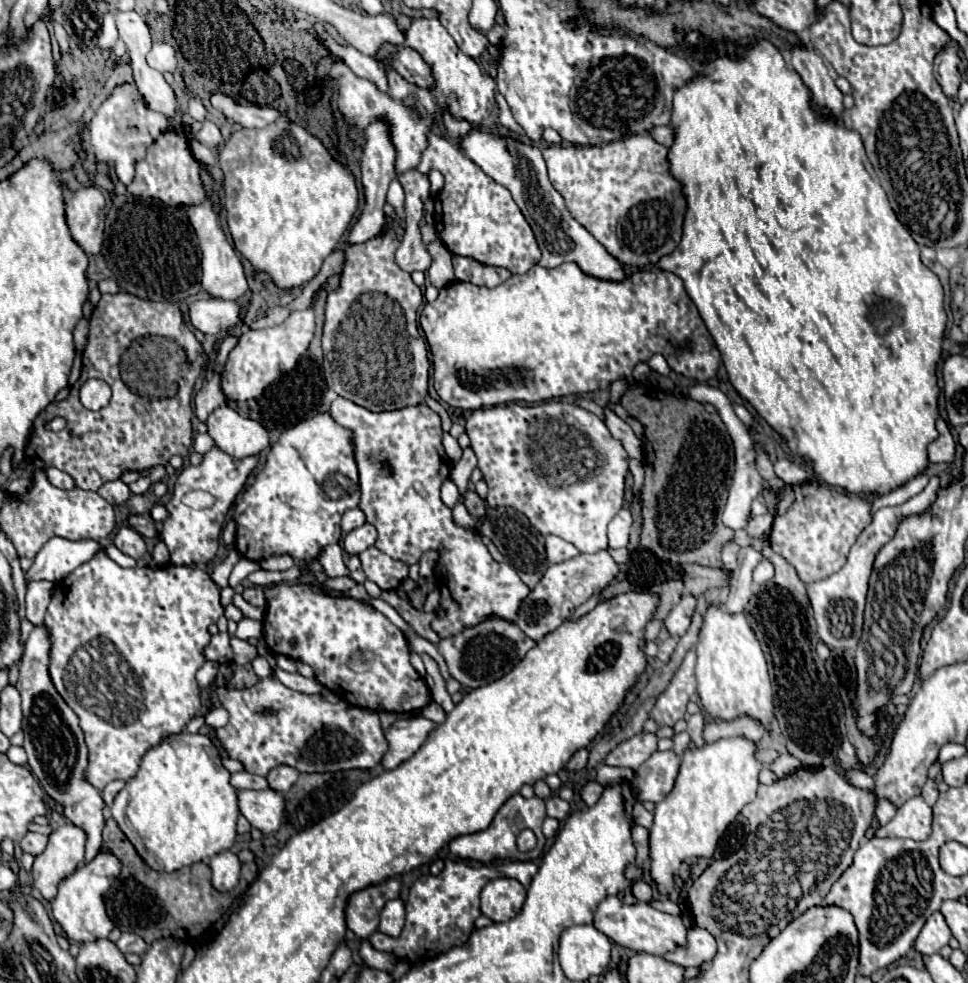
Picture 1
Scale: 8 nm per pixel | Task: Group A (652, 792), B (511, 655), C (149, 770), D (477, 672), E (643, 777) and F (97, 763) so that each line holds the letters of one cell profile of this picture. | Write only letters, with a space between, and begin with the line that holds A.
A E
B D
C
F

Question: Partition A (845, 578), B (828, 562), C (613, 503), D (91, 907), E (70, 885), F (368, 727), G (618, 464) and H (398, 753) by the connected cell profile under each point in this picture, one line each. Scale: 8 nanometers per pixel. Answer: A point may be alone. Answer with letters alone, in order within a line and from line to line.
A
B
C G
D E
F
H

